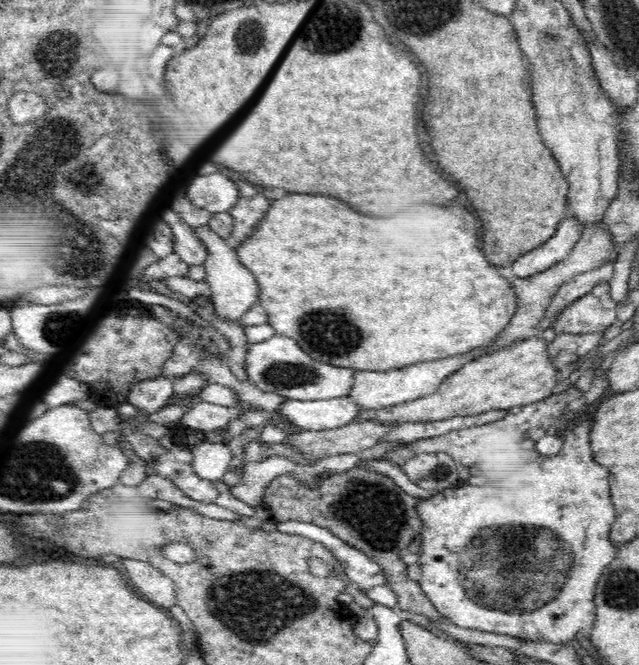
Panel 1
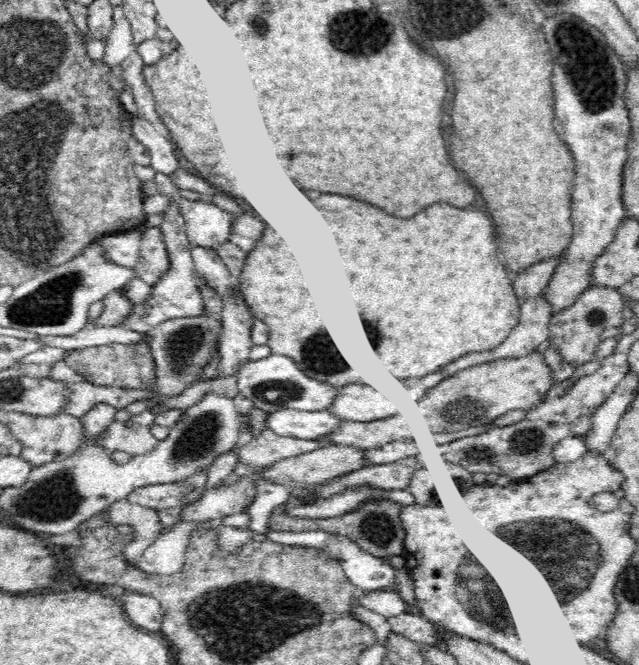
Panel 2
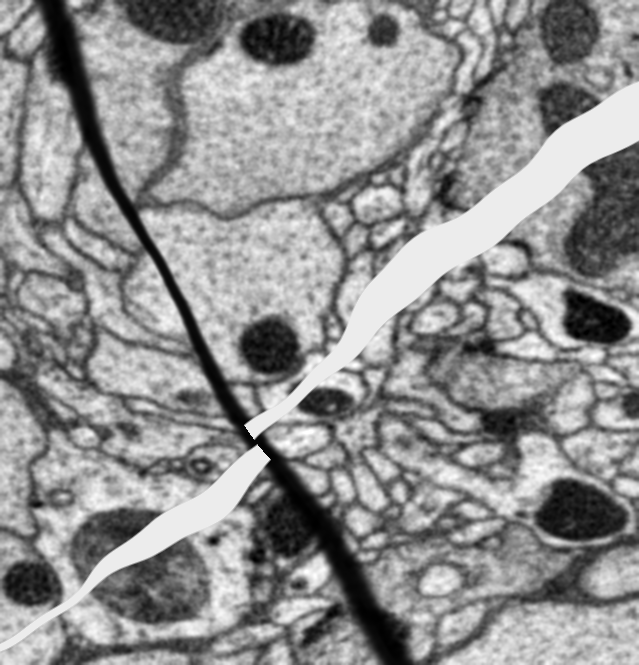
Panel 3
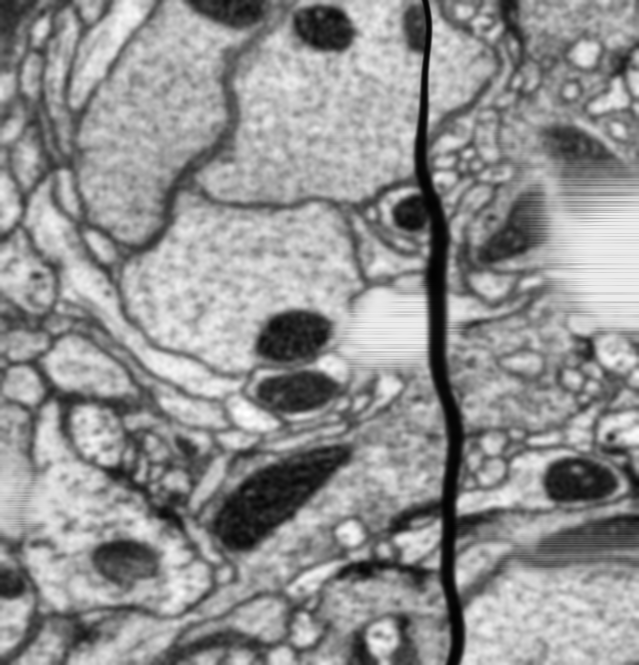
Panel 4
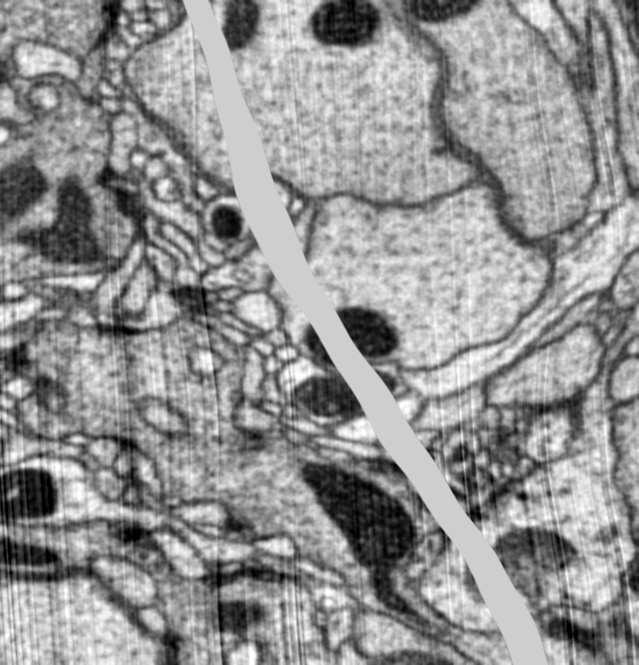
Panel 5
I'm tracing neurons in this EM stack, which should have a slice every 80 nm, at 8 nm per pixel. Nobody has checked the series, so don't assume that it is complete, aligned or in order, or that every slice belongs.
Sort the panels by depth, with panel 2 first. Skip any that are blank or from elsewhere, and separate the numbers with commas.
2, 3, 1, 5, 4

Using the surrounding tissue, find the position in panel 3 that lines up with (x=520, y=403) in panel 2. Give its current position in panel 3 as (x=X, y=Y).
(x=129, y=392)

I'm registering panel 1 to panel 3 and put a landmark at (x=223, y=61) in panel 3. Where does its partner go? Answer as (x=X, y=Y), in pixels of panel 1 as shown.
(x=384, y=54)

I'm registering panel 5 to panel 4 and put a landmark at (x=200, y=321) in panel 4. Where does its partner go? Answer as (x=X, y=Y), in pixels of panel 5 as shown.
(x=456, y=315)

